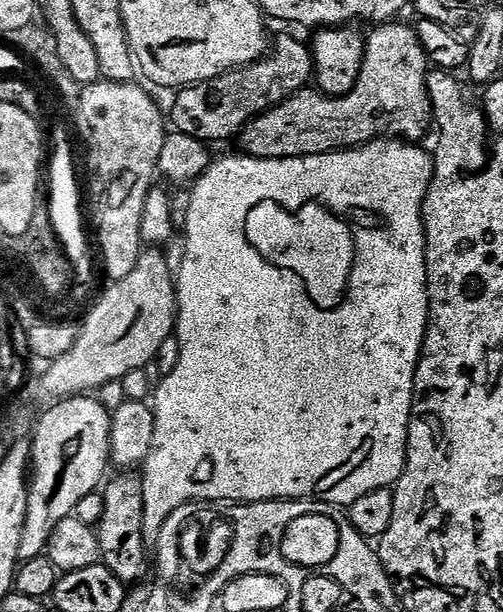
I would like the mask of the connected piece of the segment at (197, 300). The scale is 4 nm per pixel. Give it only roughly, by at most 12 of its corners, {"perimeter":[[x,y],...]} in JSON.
{"perimeter":[[434,158],[211,161],[143,536],[406,471]]}

